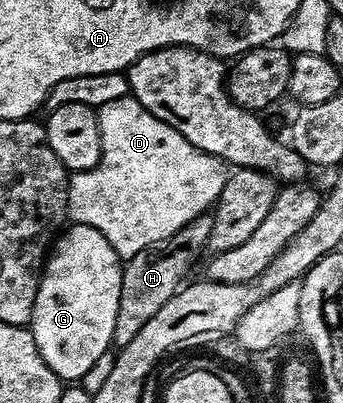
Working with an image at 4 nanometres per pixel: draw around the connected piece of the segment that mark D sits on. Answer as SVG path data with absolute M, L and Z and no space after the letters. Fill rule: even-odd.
M128 96L121 100L109 100L109 104L98 107L97 113L99 116L99 131L101 132L101 156L99 157L99 162L91 170L72 173L67 183L67 213L72 223L97 228L97 232L101 232L101 236L105 236L105 240L109 240L109 244L113 244L115 251L120 256L123 256L128 253L127 242L139 242L142 240L143 234L154 232L155 214L198 216L218 203L219 194L225 188L229 177L227 163L221 161L217 156L201 152L196 146L189 144L189 140L185 140L185 136L181 136L181 132L177 132L177 128L169 128L169 124L165 124L165 120L157 120L157 116L150 114L136 98Z

